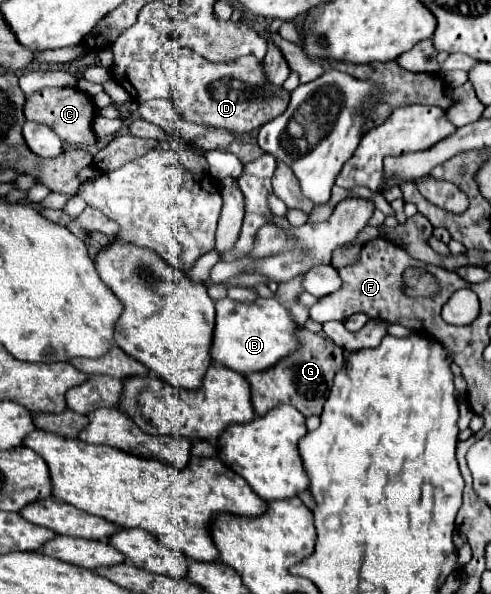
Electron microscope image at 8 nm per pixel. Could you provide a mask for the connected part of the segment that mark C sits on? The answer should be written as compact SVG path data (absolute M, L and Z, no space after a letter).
M59 87L59 89L39 89L33 95L25 97L25 117L27 121L45 123L51 127L65 143L73 147L89 147L97 141L93 133L93 119L95 119L95 105L91 105L91 97L87 93L81 93L75 87Z

